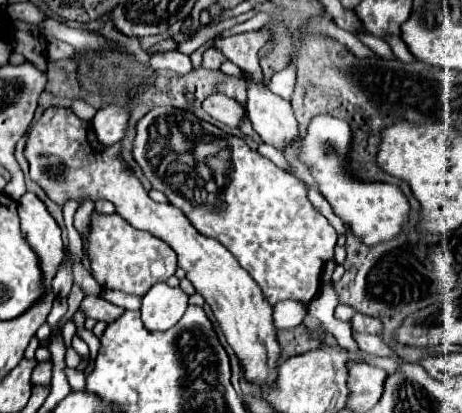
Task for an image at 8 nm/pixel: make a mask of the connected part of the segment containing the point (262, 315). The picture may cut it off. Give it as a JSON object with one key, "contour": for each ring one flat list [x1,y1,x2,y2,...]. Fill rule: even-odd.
{"contour":[[47,108,41,114,41,118,31,124,31,130,29,130,27,142,25,142,25,158,29,162,31,180,37,182,55,204,63,206,67,200,75,200,79,204,83,204,85,200,93,200,93,202,109,200,115,204,115,212,125,222,129,222,133,228,147,230,153,236,167,242,177,254,179,268,183,268,187,272,187,280,195,286,195,290,211,306,221,332,225,334,229,346,233,348,235,356,241,362,245,380,251,384,257,384,259,388,273,388,273,384,277,380,277,360,281,356,281,344,277,338,277,328,273,324,273,306,265,300,259,284,239,266,235,256,223,244,199,234,195,230,195,226,189,222,189,218,173,204,169,204,169,202,159,204,149,198,149,192,143,188,141,180,137,176,133,176,133,170,121,160,121,142,117,142,113,146,105,146,97,140,91,120,81,120,79,116,75,116,75,112,71,108]]}

